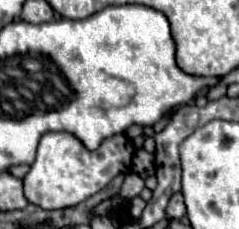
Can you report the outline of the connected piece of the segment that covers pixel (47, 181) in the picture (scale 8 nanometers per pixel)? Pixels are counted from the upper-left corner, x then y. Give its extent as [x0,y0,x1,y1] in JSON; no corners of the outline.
[24,132,134,210]

